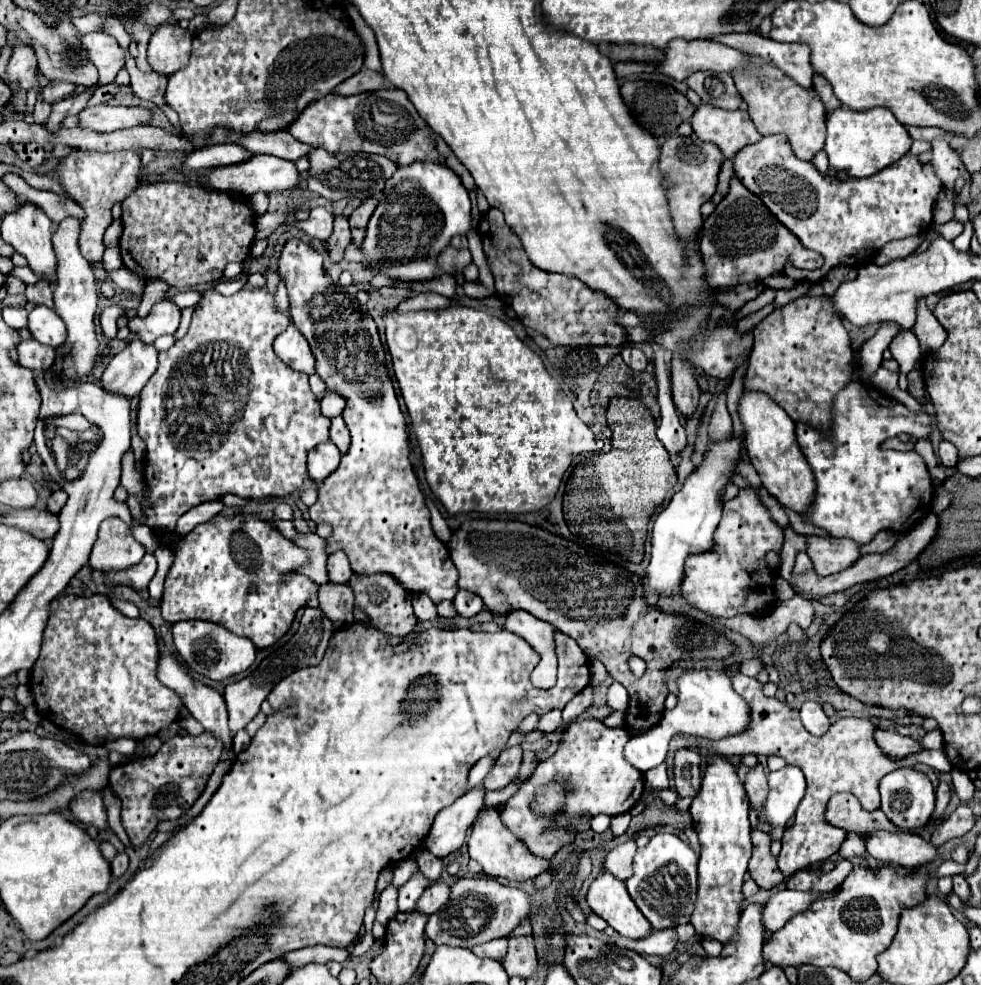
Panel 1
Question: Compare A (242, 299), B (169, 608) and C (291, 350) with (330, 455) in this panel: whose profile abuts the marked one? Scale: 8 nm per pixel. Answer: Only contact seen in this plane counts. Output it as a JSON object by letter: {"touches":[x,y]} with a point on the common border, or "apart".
{"A":{"touches":[308,452]},"B":"apart","C":"apart"}

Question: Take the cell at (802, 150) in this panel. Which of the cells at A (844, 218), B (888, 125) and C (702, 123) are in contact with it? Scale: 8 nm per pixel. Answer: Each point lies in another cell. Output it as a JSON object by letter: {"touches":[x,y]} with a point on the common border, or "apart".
{"A":{"touches":[789,146]},"B":{"touches":[826,131]},"C":{"touches":[753,123]}}

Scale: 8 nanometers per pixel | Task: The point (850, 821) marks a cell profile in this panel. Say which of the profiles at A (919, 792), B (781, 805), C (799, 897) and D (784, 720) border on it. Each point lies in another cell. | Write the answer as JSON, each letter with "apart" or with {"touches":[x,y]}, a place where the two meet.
{"A":{"touches":[890,819]},"B":"apart","C":"apart","D":{"touches":[855,798]}}

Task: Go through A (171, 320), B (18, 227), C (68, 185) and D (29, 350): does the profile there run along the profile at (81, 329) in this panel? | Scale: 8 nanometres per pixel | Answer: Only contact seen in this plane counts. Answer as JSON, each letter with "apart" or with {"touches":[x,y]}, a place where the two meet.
{"A":"apart","B":{"touches":[55,255]},"C":{"touches":[79,247]},"D":{"touches":[53,358]}}

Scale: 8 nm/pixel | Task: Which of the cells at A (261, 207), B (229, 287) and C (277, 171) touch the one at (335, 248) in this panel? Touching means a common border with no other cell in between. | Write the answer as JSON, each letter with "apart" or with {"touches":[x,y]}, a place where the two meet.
{"A":"apart","B":"apart","C":"apart"}

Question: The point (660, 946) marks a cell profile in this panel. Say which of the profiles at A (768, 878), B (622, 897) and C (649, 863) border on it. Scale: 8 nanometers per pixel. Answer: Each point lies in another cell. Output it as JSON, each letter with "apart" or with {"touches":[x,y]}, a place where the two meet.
{"A":"apart","B":{"touches":[633,938]},"C":{"touches":[663,928]}}

